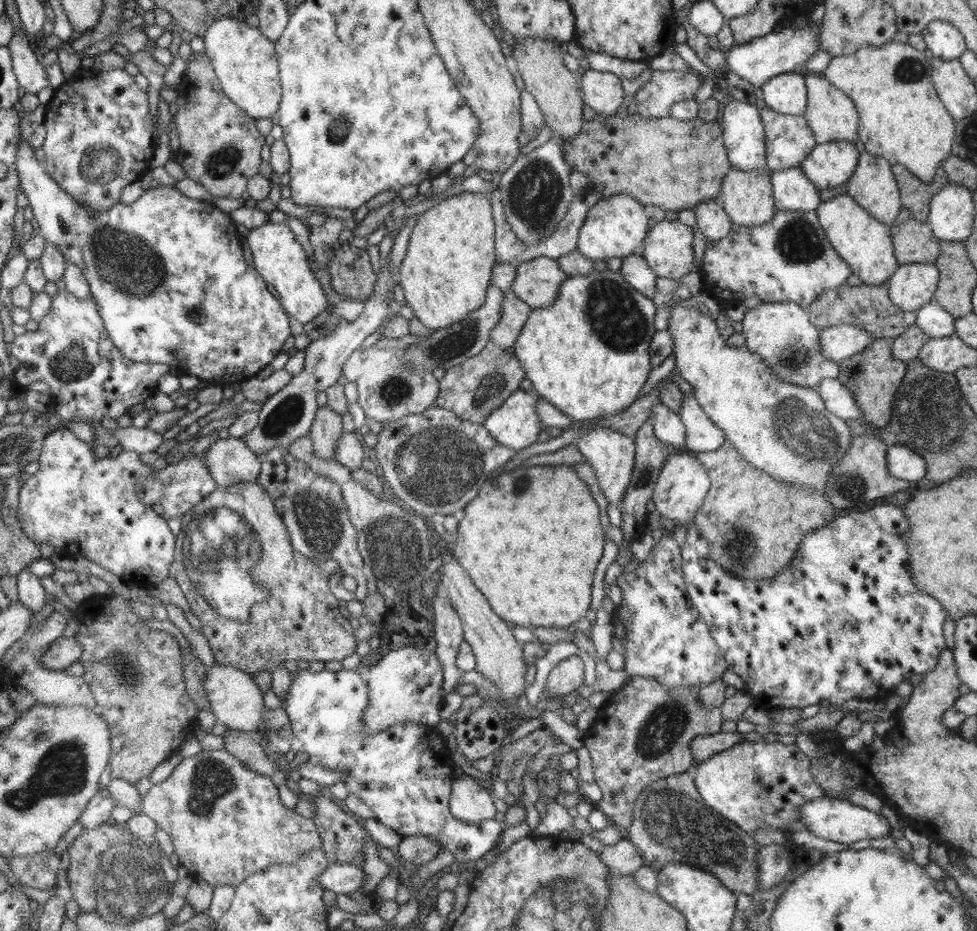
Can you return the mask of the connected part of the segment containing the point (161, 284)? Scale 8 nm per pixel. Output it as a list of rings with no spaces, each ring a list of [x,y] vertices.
[[[24,139],[18,146],[15,167],[19,186],[28,197],[29,205],[34,213],[33,222],[40,227],[39,234],[45,238],[46,242],[56,245],[67,261],[73,262],[76,267],[80,268],[90,285],[91,296],[97,304],[98,312],[104,321],[108,334],[114,346],[118,347],[125,358],[132,360],[132,362],[168,365],[171,368],[176,368],[179,374],[197,376],[200,381],[205,380],[208,384],[233,386],[235,383],[254,377],[282,352],[282,344],[291,335],[288,314],[280,301],[268,291],[266,282],[260,273],[256,272],[256,269],[252,269],[244,260],[242,256],[244,243],[242,234],[237,230],[237,225],[232,223],[229,216],[218,209],[213,202],[186,197],[174,185],[158,185],[157,187],[148,187],[148,190],[130,205],[119,202],[109,210],[90,213],[86,207],[78,204],[63,188],[60,188],[60,185],[51,176],[46,174],[44,167],[35,158],[29,142]]]

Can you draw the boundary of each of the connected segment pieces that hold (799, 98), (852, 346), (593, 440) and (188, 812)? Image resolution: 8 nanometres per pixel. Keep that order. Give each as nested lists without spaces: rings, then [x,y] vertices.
[[[788,72],[774,76],[762,87],[766,106],[779,114],[803,116],[808,104],[805,73]]]
[[[836,325],[823,328],[819,332],[822,355],[836,363],[862,352],[874,340],[875,336],[854,325]]]
[[[606,426],[594,427],[583,435],[577,436],[574,441],[586,462],[594,469],[597,483],[609,503],[618,504],[623,499],[635,461],[635,442],[632,437],[626,436]]]
[[[202,749],[194,756],[183,758],[172,774],[164,782],[152,785],[152,788],[145,795],[141,795],[140,812],[148,815],[157,824],[159,830],[168,833],[172,843],[174,844],[174,854],[178,856],[180,864],[188,870],[189,875],[195,879],[205,880],[213,887],[218,885],[230,885],[235,888],[247,876],[258,871],[263,871],[266,867],[277,864],[294,864],[305,852],[312,849],[320,849],[323,852],[322,839],[316,829],[315,822],[311,818],[306,818],[297,814],[294,809],[284,807],[278,796],[278,786],[274,785],[270,778],[250,770],[246,765],[239,761],[233,754],[230,754],[226,749],[221,750],[205,750]]]

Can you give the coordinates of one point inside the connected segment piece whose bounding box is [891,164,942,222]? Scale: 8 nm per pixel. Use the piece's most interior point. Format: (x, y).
(915, 195)

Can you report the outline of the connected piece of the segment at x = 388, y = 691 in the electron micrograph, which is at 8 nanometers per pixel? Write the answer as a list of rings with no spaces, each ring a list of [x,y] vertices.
[[[403,646],[385,654],[376,665],[365,672],[368,682],[370,699],[367,709],[363,712],[363,728],[365,732],[380,732],[393,724],[413,722],[435,728],[440,722],[440,706],[444,702],[443,695],[443,666],[435,652],[415,646]]]

